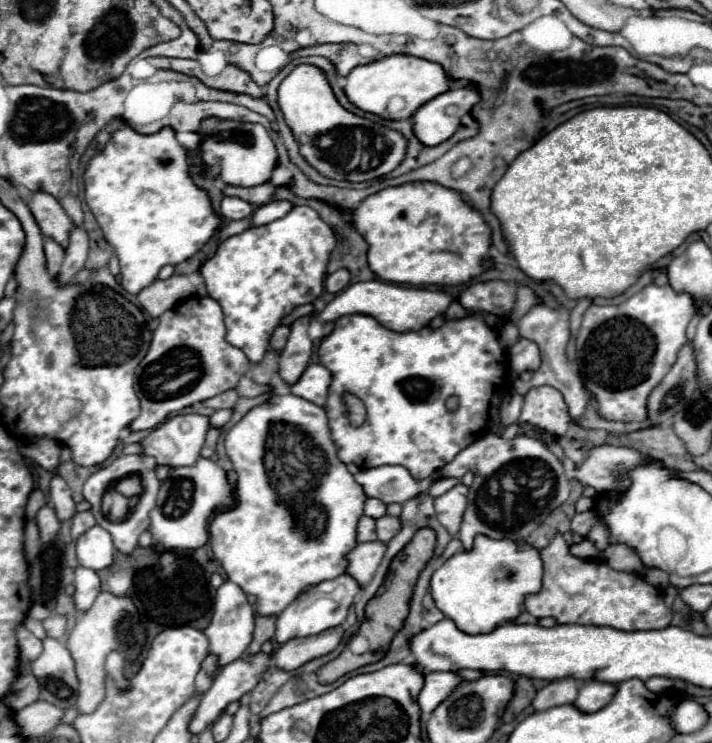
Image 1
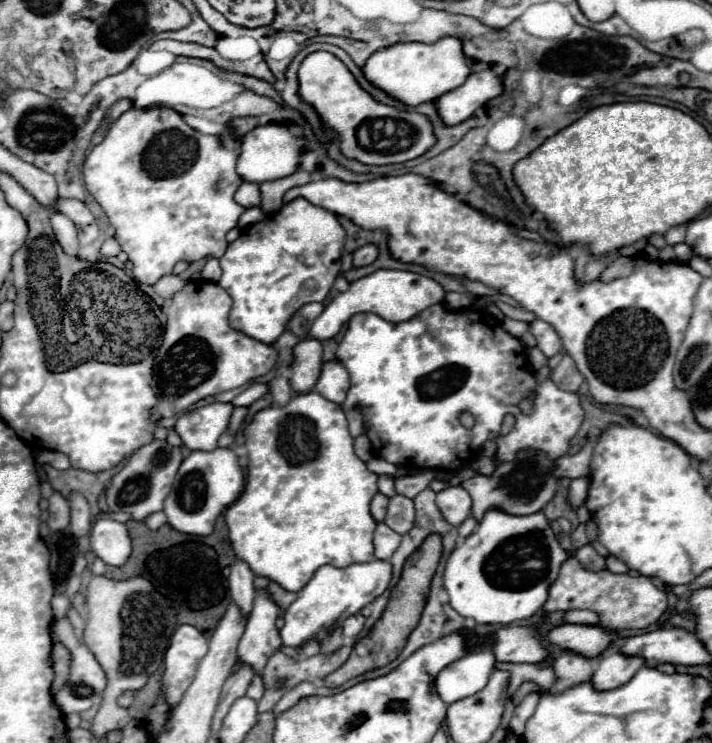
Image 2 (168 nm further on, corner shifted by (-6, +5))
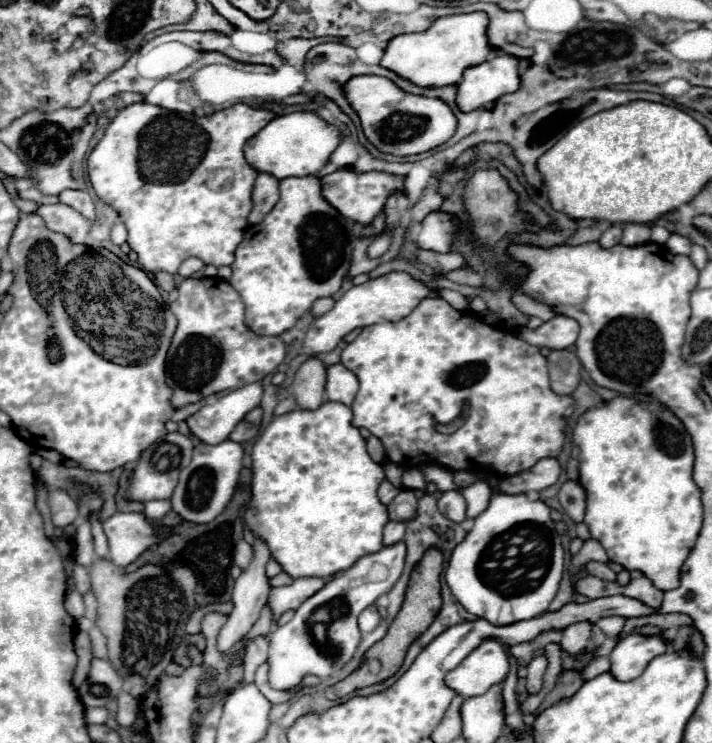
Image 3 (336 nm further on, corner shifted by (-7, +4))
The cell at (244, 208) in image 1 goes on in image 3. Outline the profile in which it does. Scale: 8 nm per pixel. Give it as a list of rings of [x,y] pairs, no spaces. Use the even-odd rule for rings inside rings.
[[[258,174],[256,182],[254,182],[254,190],[252,190],[252,212],[248,216],[250,224],[262,222],[262,218],[272,210],[272,206],[276,206],[276,202],[280,200],[280,192],[278,192],[278,180],[270,174]]]

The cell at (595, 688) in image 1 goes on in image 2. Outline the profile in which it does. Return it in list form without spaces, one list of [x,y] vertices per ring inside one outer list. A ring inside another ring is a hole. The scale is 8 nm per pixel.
[[[611,651],[609,655],[603,655],[597,663],[597,669],[593,673],[591,683],[599,691],[609,691],[619,685],[625,685],[635,671],[639,671],[645,665],[643,657],[637,655],[625,655],[621,651]]]

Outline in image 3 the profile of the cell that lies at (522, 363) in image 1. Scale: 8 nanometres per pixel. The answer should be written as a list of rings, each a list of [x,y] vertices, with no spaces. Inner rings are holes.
[[[554,316],[552,320],[544,322],[536,330],[520,328],[520,338],[524,338],[528,344],[538,348],[550,348],[550,350],[564,350],[572,346],[578,338],[578,324],[572,318]]]

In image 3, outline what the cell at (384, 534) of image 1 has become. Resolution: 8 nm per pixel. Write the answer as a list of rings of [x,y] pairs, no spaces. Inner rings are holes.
[[[402,488],[400,494],[388,506],[388,516],[392,522],[406,522],[416,514],[416,496],[412,490]]]

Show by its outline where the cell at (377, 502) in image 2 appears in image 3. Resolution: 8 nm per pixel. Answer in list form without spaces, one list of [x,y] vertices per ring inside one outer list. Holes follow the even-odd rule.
[[[384,480],[384,482],[380,484],[380,488],[378,488],[378,498],[380,498],[380,502],[382,502],[384,506],[388,506],[388,504],[394,500],[394,496],[396,496],[398,492],[400,492],[400,490],[396,490],[390,482]]]

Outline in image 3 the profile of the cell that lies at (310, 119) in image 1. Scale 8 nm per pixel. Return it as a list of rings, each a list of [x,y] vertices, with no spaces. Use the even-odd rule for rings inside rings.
[[[352,76],[344,86],[348,104],[360,118],[362,132],[372,146],[384,154],[412,156],[428,152],[448,142],[456,130],[456,116],[452,110],[436,100],[402,92],[394,82],[380,76]]]

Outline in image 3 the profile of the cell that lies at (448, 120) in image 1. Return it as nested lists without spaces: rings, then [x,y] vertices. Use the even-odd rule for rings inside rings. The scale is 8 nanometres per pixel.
[[[496,56],[480,66],[468,68],[458,84],[456,106],[460,112],[472,112],[478,108],[492,108],[492,104],[510,92],[520,88],[518,58]]]

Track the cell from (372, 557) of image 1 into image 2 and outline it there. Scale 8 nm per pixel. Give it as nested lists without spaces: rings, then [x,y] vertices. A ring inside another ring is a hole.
[[[379,523],[377,525],[377,531],[375,531],[375,557],[377,559],[389,559],[395,549],[399,547],[399,541],[401,541],[401,535],[395,533],[393,529],[389,529],[385,523]]]

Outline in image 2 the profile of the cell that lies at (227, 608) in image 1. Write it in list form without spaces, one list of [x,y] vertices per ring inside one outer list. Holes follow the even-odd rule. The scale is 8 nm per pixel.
[[[235,559],[231,563],[231,575],[229,575],[231,597],[241,607],[241,611],[245,615],[249,615],[251,607],[253,607],[253,597],[255,597],[253,579],[255,579],[255,575],[251,573],[251,569],[249,569],[249,565],[245,561]]]

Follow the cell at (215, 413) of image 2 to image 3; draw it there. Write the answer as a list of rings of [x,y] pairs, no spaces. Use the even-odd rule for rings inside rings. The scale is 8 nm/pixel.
[[[254,382],[232,390],[230,394],[218,398],[220,402],[212,402],[202,406],[196,414],[192,414],[186,422],[190,434],[196,436],[204,444],[220,444],[234,430],[236,422],[248,414],[248,410],[256,408],[262,398],[262,384]]]

